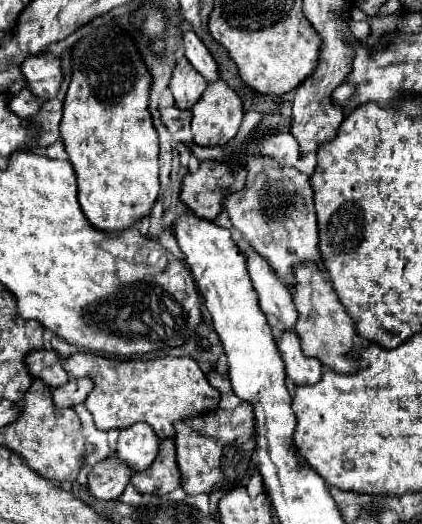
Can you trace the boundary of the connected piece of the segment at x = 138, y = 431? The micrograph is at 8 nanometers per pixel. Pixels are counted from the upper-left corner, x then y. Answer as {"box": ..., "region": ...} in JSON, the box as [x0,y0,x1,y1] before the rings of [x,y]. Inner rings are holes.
{"box":[115,424,159,472],"region":[[[131,424],[119,432],[115,452],[117,458],[133,472],[141,472],[155,460],[159,452],[159,438],[147,424]]]}

